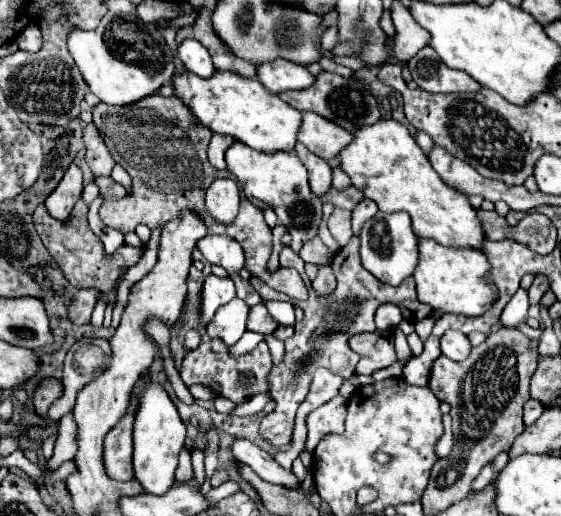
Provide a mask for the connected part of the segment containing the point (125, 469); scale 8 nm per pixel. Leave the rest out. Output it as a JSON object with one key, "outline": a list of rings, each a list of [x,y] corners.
{"outline":[[[132,407],[122,417],[122,421],[106,435],[104,441],[104,467],[108,477],[114,481],[132,481]]]}

